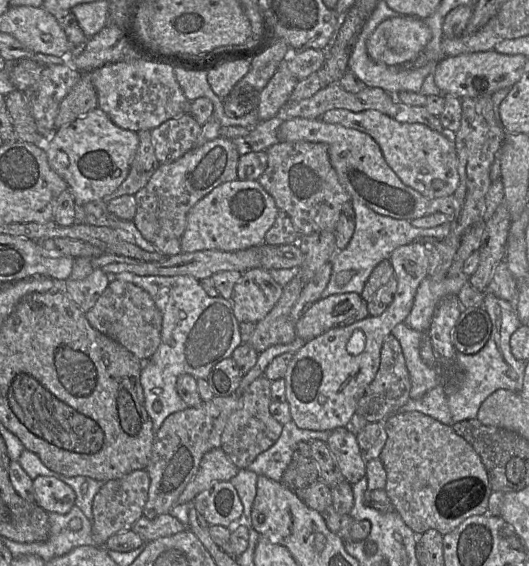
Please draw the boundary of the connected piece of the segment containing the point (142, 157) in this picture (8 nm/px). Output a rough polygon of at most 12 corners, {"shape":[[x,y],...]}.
{"shape":[[140,130],[129,173],[105,203],[136,194],[160,165],[151,130]]}

